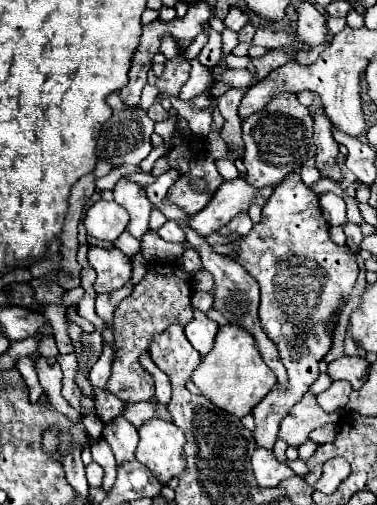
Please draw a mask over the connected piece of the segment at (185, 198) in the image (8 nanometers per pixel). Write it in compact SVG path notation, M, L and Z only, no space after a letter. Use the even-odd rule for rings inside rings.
M213 156L207 160L191 160L189 174L181 176L175 186L169 190L169 200L181 206L189 214L201 212L205 204L213 198L213 192L223 184Z

